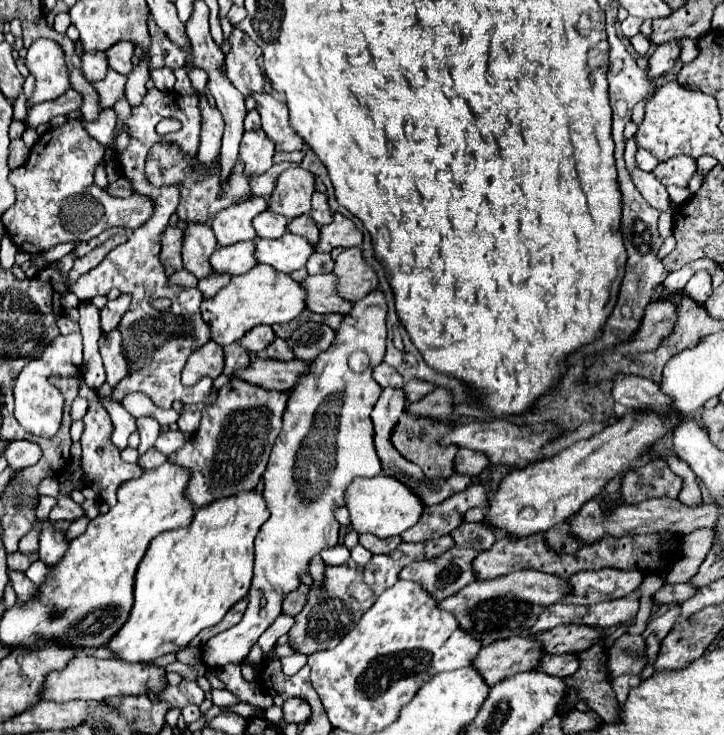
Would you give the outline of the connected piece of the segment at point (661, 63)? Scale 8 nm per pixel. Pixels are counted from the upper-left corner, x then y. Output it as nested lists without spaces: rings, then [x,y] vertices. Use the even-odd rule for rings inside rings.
[[[671,40],[671,42],[665,42],[665,44],[659,44],[655,48],[655,52],[651,54],[651,68],[649,68],[649,78],[659,78],[663,72],[669,72],[673,68],[673,64],[677,62],[679,58],[679,52],[681,52],[681,46],[679,46],[679,40]]]

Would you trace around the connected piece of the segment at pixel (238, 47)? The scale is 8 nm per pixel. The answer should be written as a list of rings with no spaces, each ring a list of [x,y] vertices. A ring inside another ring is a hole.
[[[233,30],[231,52],[225,58],[227,78],[245,98],[249,98],[253,92],[263,92],[263,86],[267,82],[265,72],[257,64],[259,56],[261,48],[253,40],[249,40],[241,30]]]

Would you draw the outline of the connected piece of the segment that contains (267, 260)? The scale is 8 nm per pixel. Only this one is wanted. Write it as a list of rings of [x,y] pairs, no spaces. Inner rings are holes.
[[[289,232],[277,240],[255,240],[255,260],[285,274],[303,268],[313,252],[315,246],[311,246],[303,236]]]

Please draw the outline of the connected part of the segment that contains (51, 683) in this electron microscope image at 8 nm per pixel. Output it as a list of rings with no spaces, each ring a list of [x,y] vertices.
[[[77,654],[73,660],[63,670],[49,672],[45,676],[43,688],[41,688],[41,700],[53,700],[53,702],[69,702],[69,700],[105,700],[111,698],[117,692],[149,692],[153,690],[159,694],[167,686],[165,682],[165,670],[159,666],[149,666],[149,664],[125,664],[123,660],[101,660],[95,656],[85,656]]]

